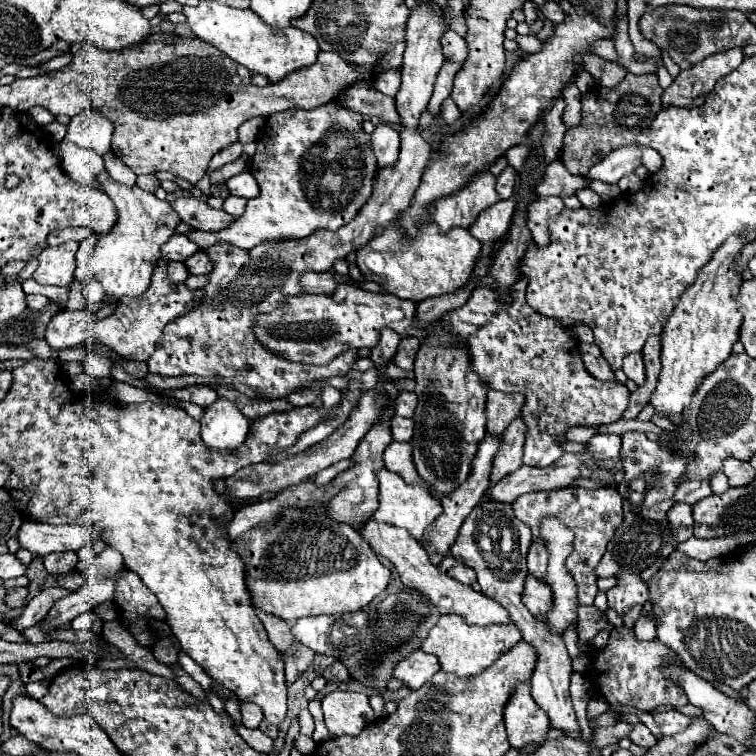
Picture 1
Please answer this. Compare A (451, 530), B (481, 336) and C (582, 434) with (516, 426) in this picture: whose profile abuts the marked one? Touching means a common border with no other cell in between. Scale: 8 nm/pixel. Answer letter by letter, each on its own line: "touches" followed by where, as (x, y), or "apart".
A: touches (492, 460)
B: touches (524, 438)
C: apart

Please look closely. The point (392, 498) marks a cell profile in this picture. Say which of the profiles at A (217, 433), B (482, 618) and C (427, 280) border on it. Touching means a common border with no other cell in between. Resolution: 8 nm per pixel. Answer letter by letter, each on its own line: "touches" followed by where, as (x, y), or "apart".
A: apart
B: touches (398, 526)
C: apart

